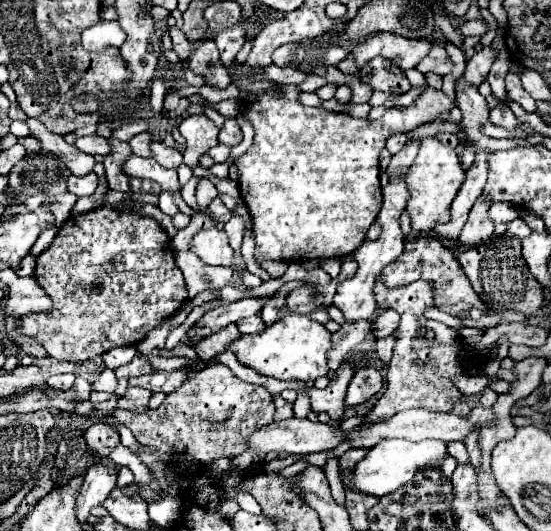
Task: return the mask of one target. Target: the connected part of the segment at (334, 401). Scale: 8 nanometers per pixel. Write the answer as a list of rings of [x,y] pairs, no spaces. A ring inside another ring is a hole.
[[[342,363],[340,369],[334,373],[334,379],[330,379],[328,387],[324,387],[324,389],[312,387],[308,391],[312,411],[316,411],[316,413],[326,411],[330,415],[330,419],[340,419],[346,409],[344,395],[346,395],[346,387],[348,387],[352,375],[354,375],[352,367],[348,363]]]

